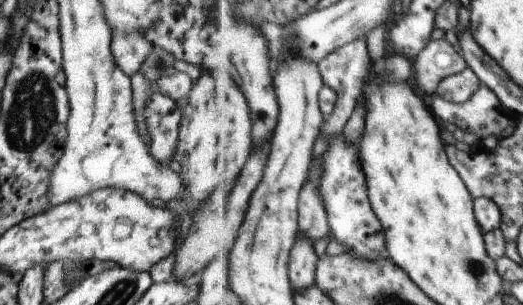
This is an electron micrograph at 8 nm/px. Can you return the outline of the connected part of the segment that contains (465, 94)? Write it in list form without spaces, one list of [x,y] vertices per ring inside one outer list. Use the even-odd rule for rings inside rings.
[[[469,67],[461,73],[446,77],[439,84],[437,93],[447,101],[458,104],[465,103],[478,91],[482,81]]]

